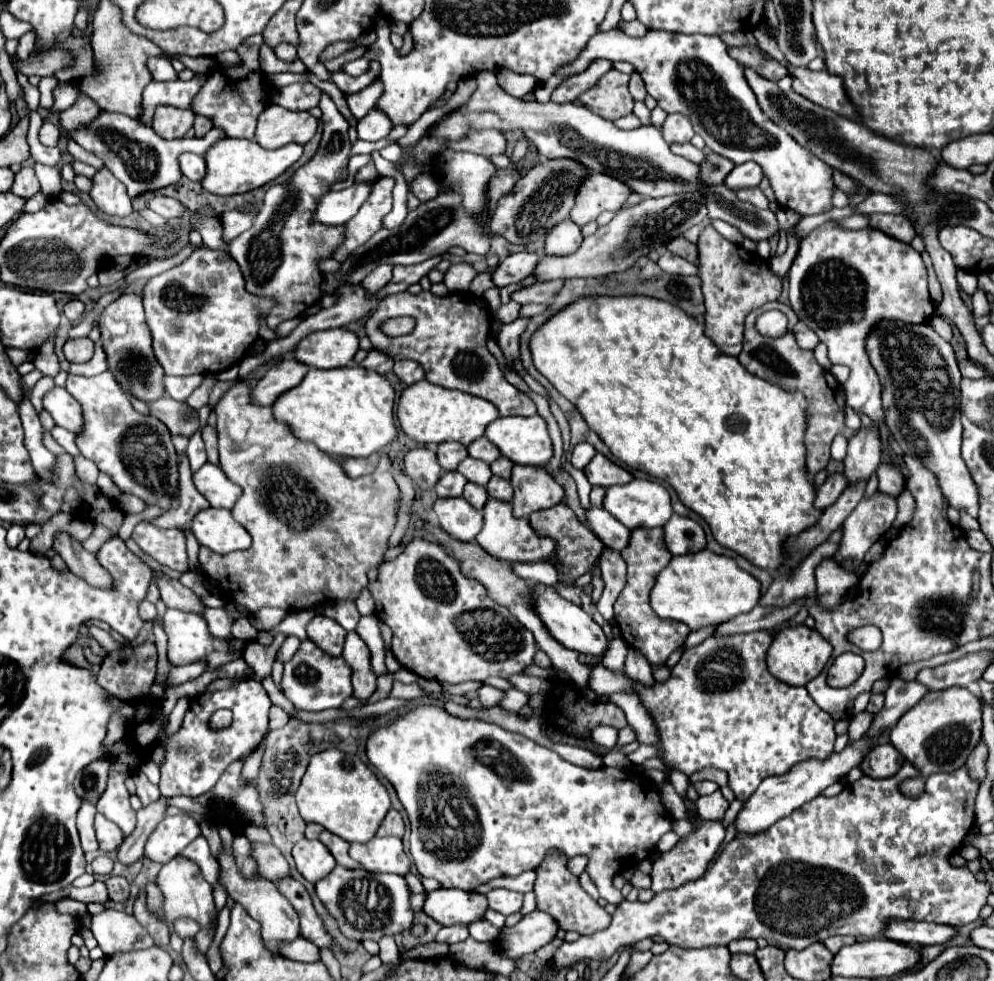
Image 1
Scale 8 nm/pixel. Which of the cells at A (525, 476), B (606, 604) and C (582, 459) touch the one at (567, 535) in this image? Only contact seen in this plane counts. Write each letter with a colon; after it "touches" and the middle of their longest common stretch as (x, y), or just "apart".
A: touches (545, 508)
B: touches (599, 554)
C: apart

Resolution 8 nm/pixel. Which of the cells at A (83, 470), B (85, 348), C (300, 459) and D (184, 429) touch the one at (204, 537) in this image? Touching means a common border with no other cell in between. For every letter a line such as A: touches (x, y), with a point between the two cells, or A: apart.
A: apart
B: apart
C: touches (239, 549)
D: apart

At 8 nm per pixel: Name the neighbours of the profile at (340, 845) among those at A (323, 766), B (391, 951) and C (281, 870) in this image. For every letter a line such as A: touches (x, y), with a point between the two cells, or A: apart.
A: touches (338, 836)
B: apart
C: apart

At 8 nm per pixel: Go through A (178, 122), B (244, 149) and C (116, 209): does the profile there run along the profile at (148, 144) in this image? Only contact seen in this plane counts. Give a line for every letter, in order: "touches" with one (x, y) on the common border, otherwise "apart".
A: touches (167, 138)
B: touches (212, 144)
C: touches (120, 181)

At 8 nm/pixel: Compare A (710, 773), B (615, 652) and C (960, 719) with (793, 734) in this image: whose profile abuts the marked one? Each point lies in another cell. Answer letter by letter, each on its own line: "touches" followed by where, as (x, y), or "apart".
A: touches (715, 768)
B: touches (609, 668)
C: apart

